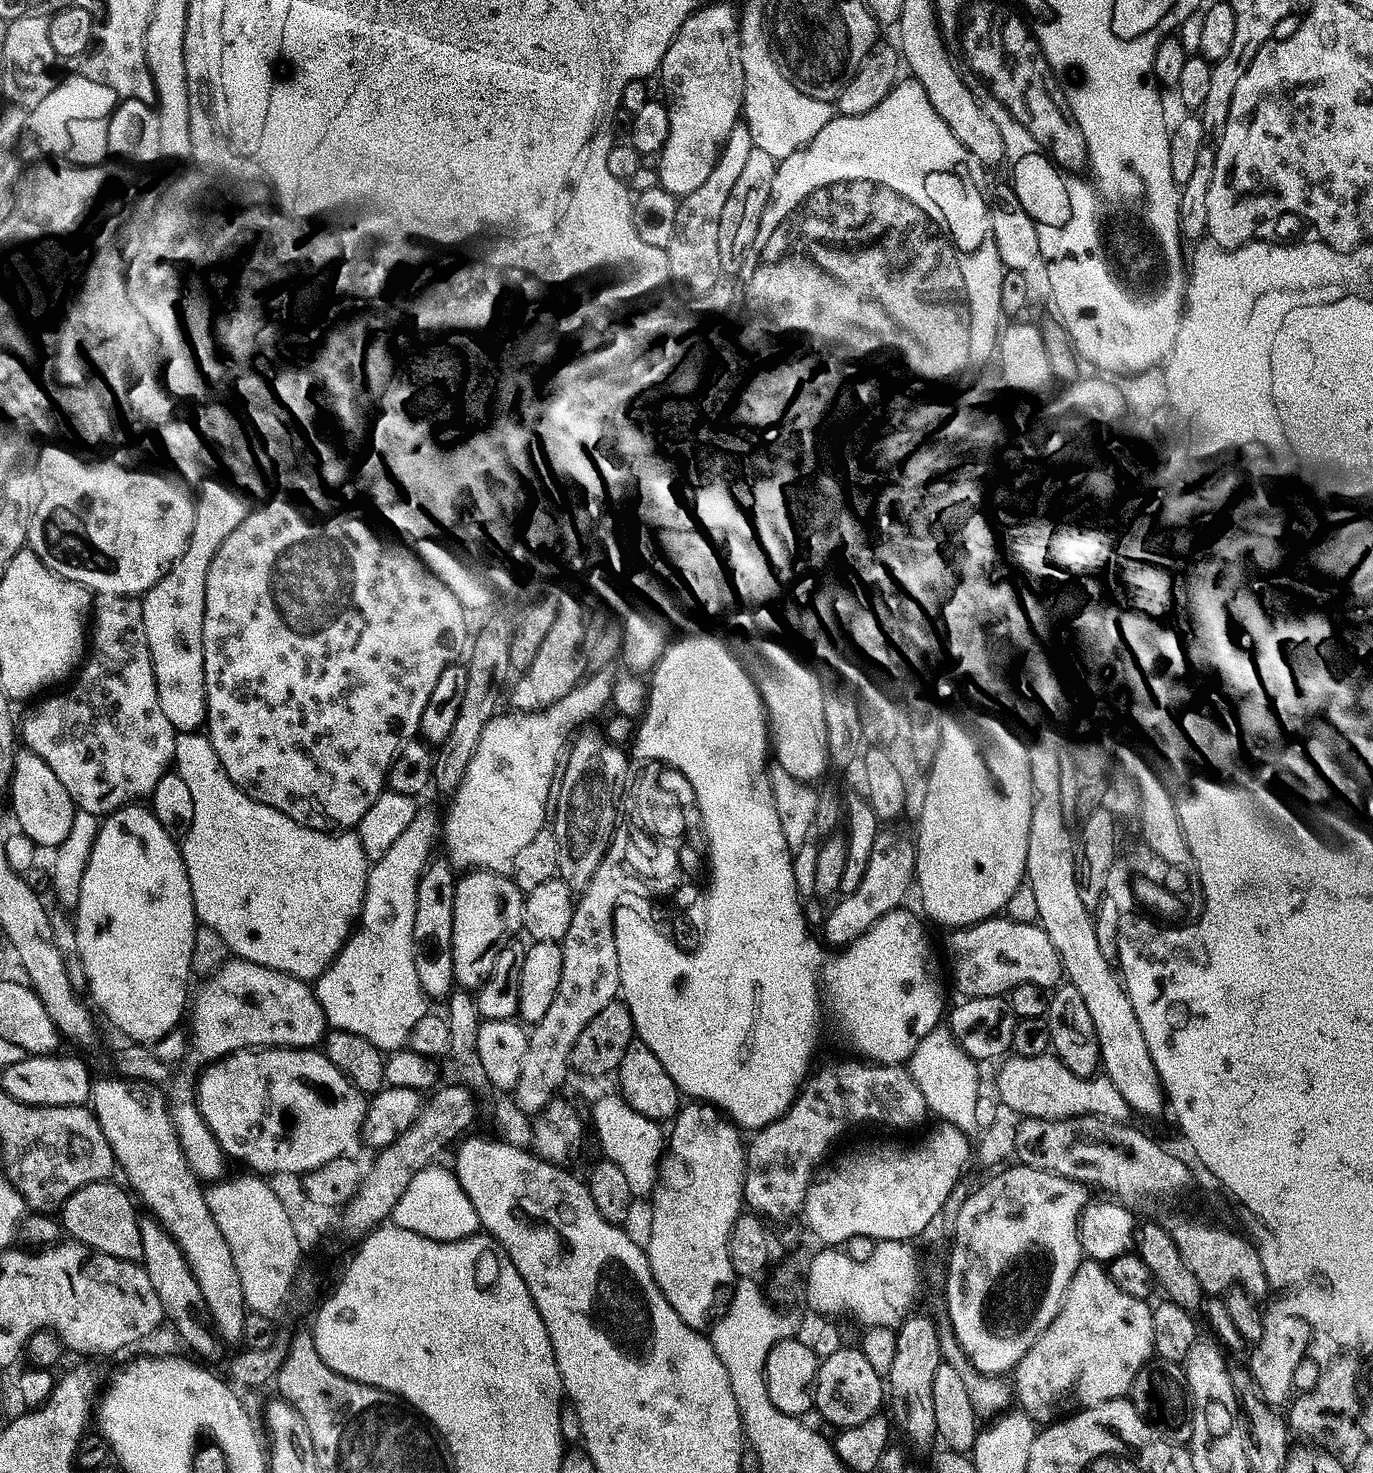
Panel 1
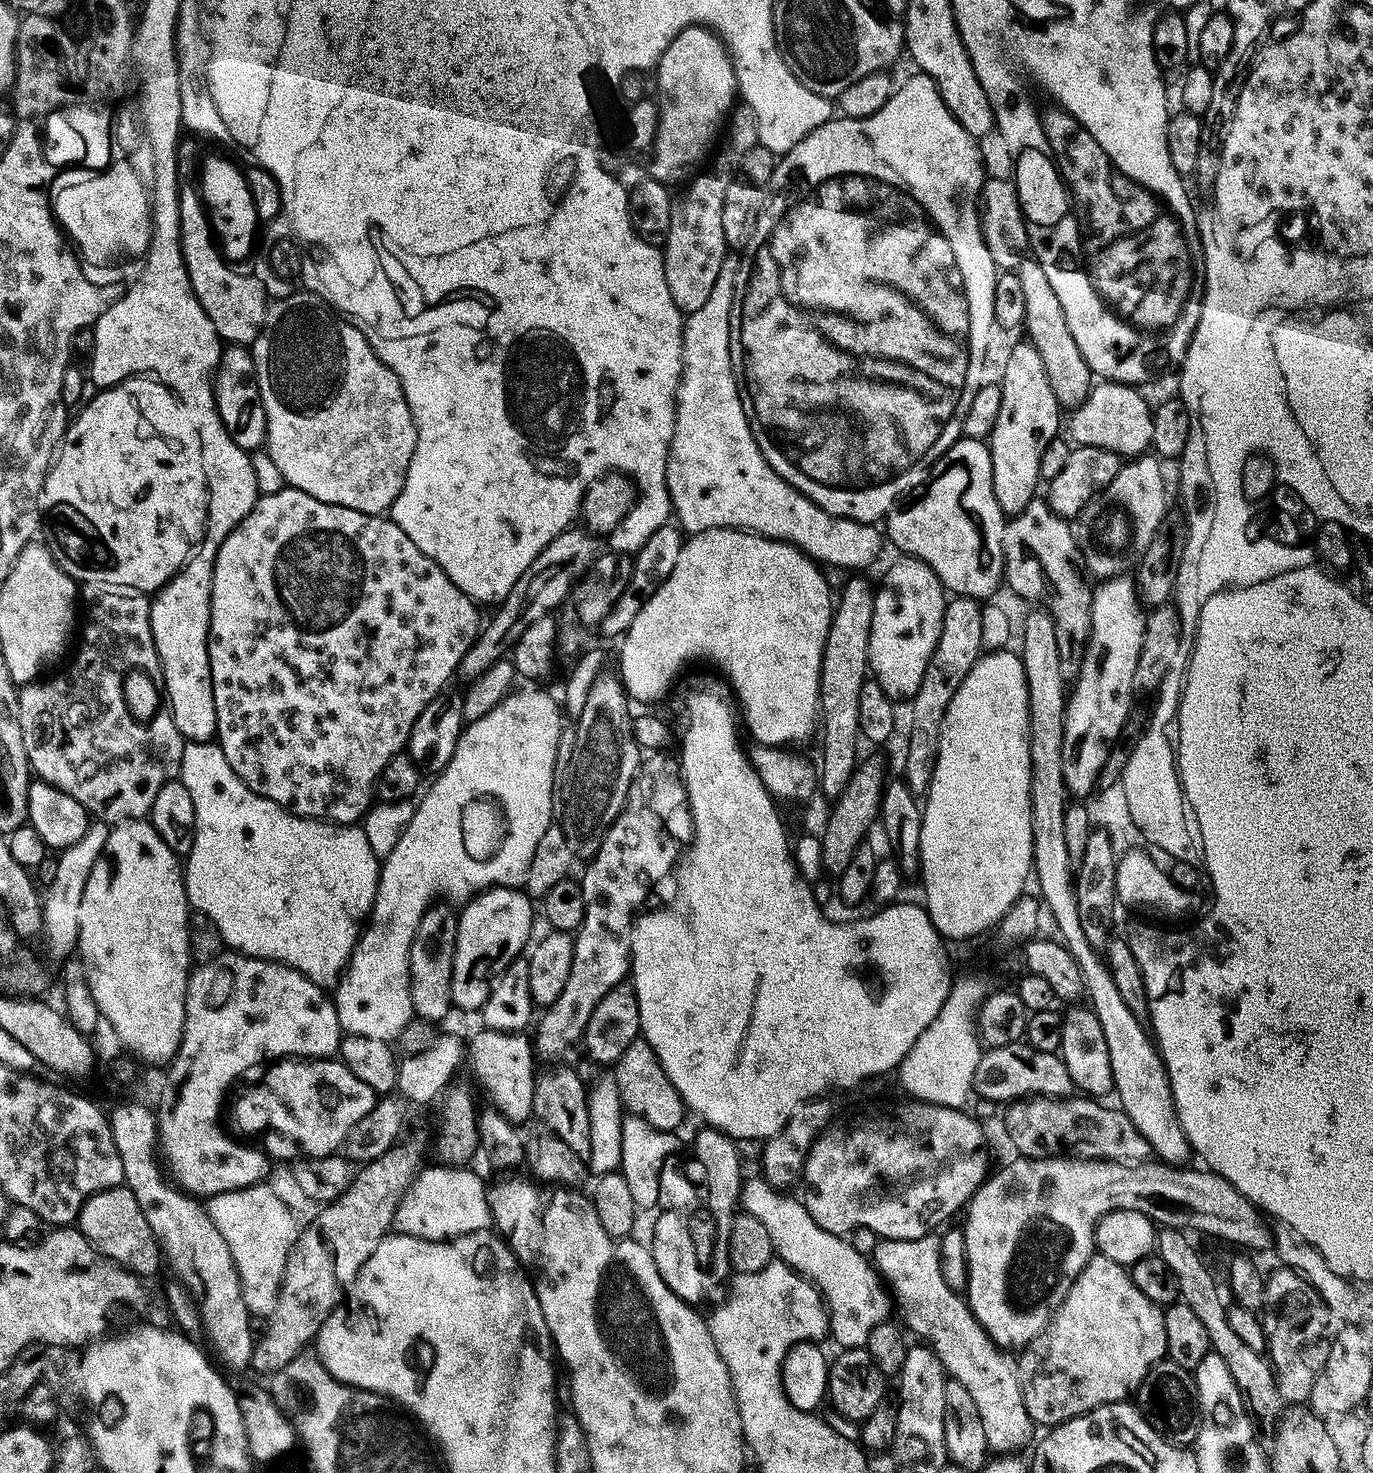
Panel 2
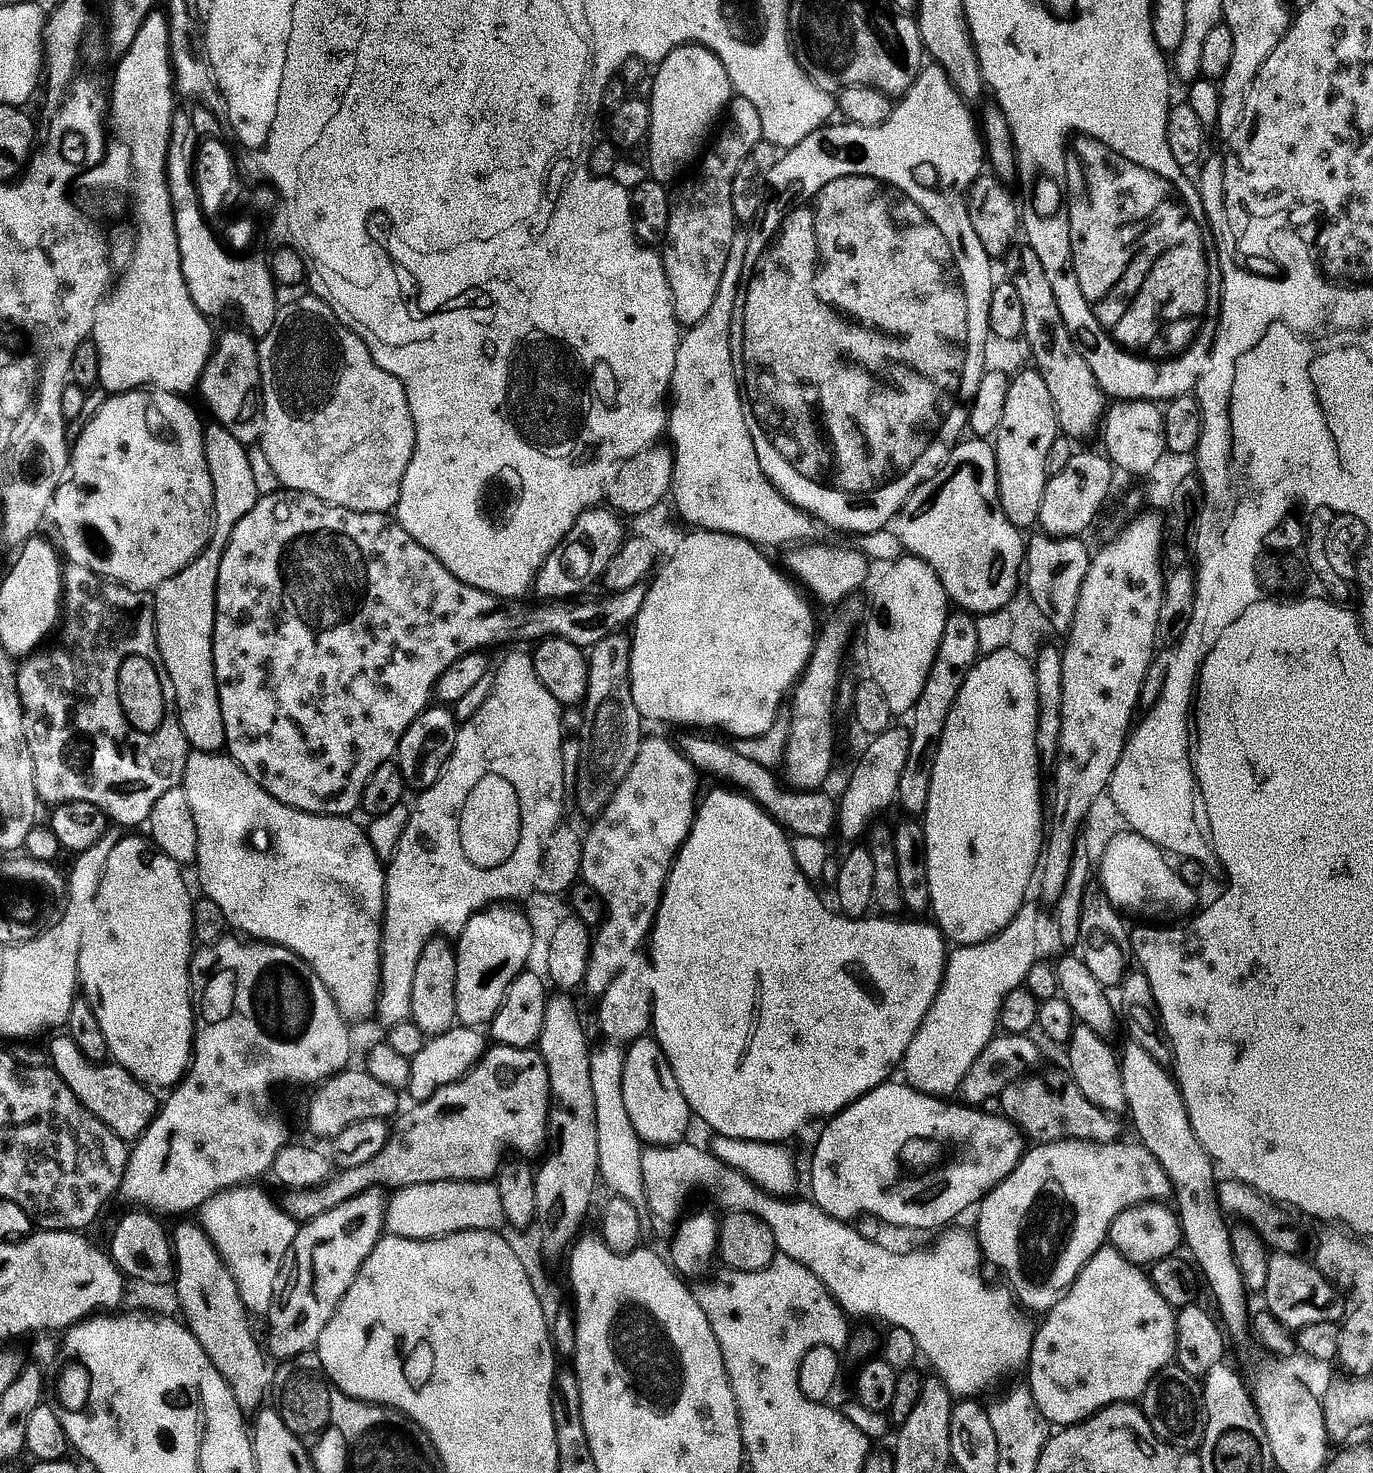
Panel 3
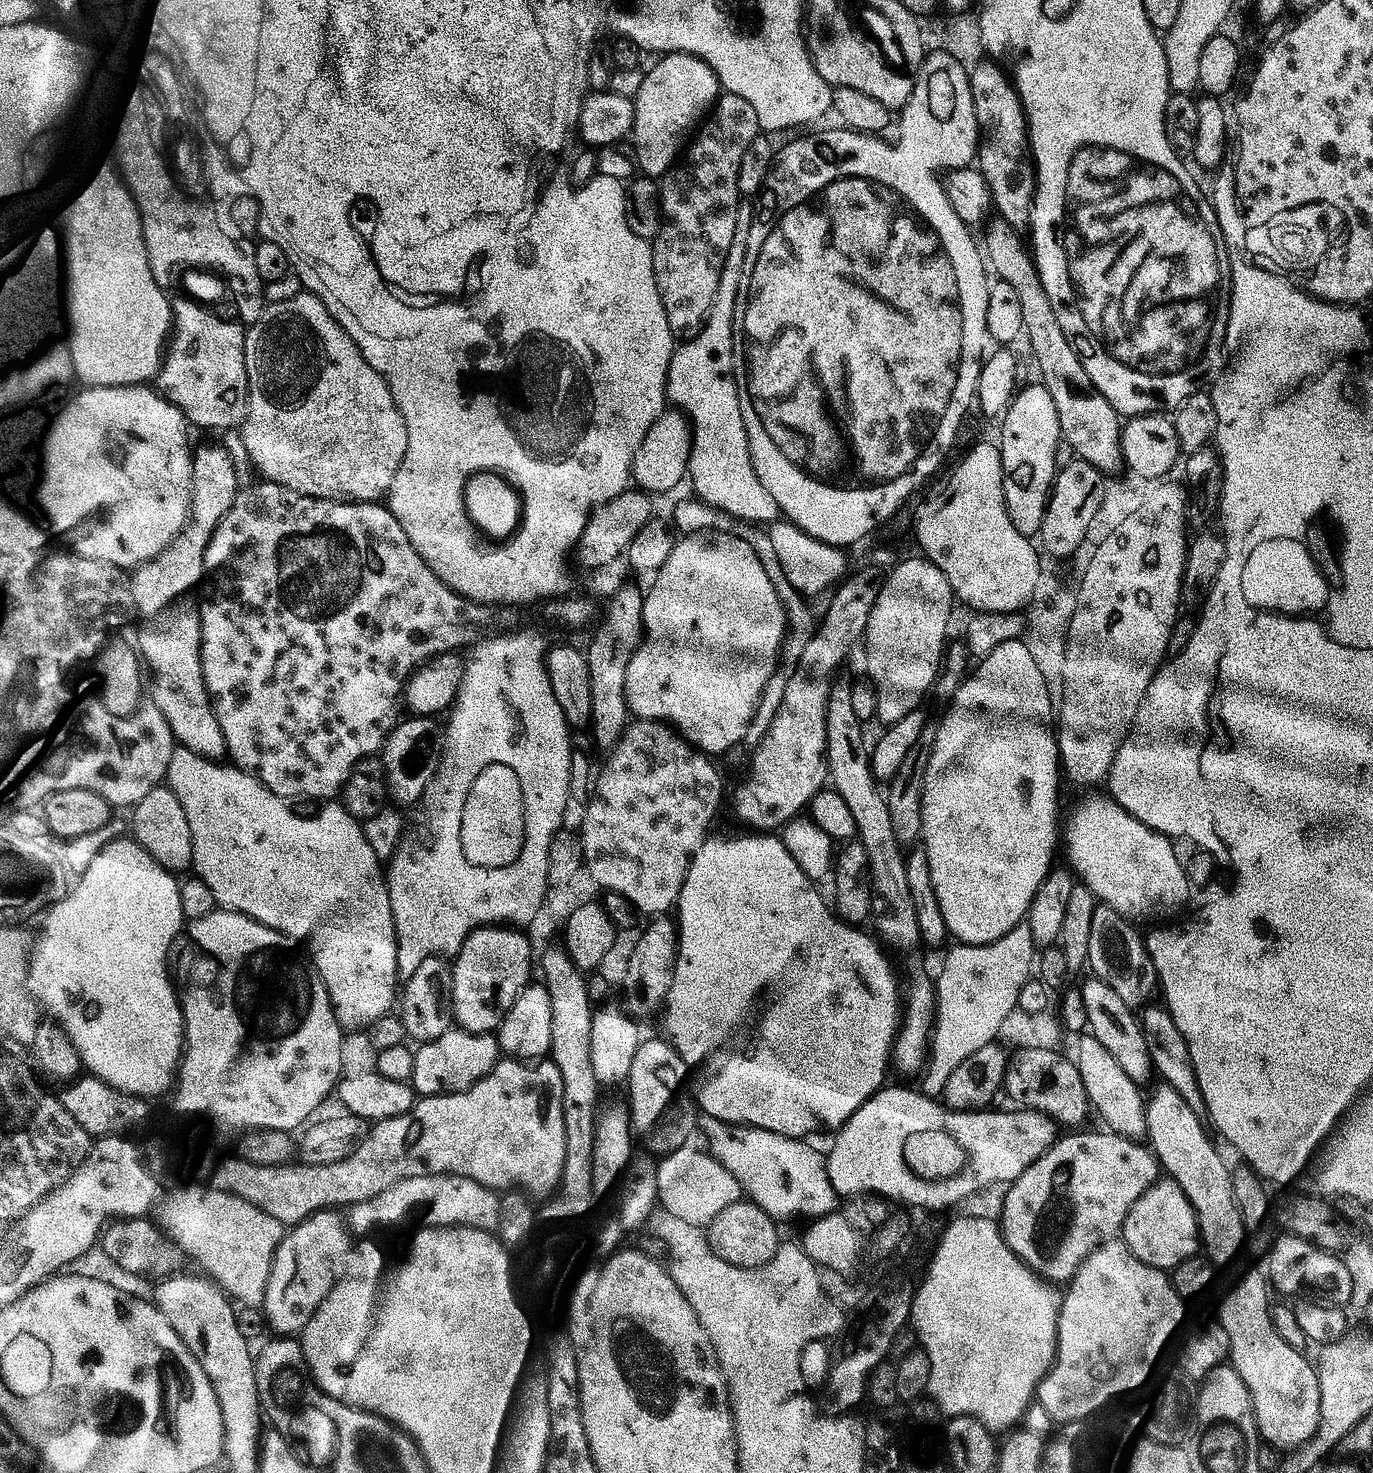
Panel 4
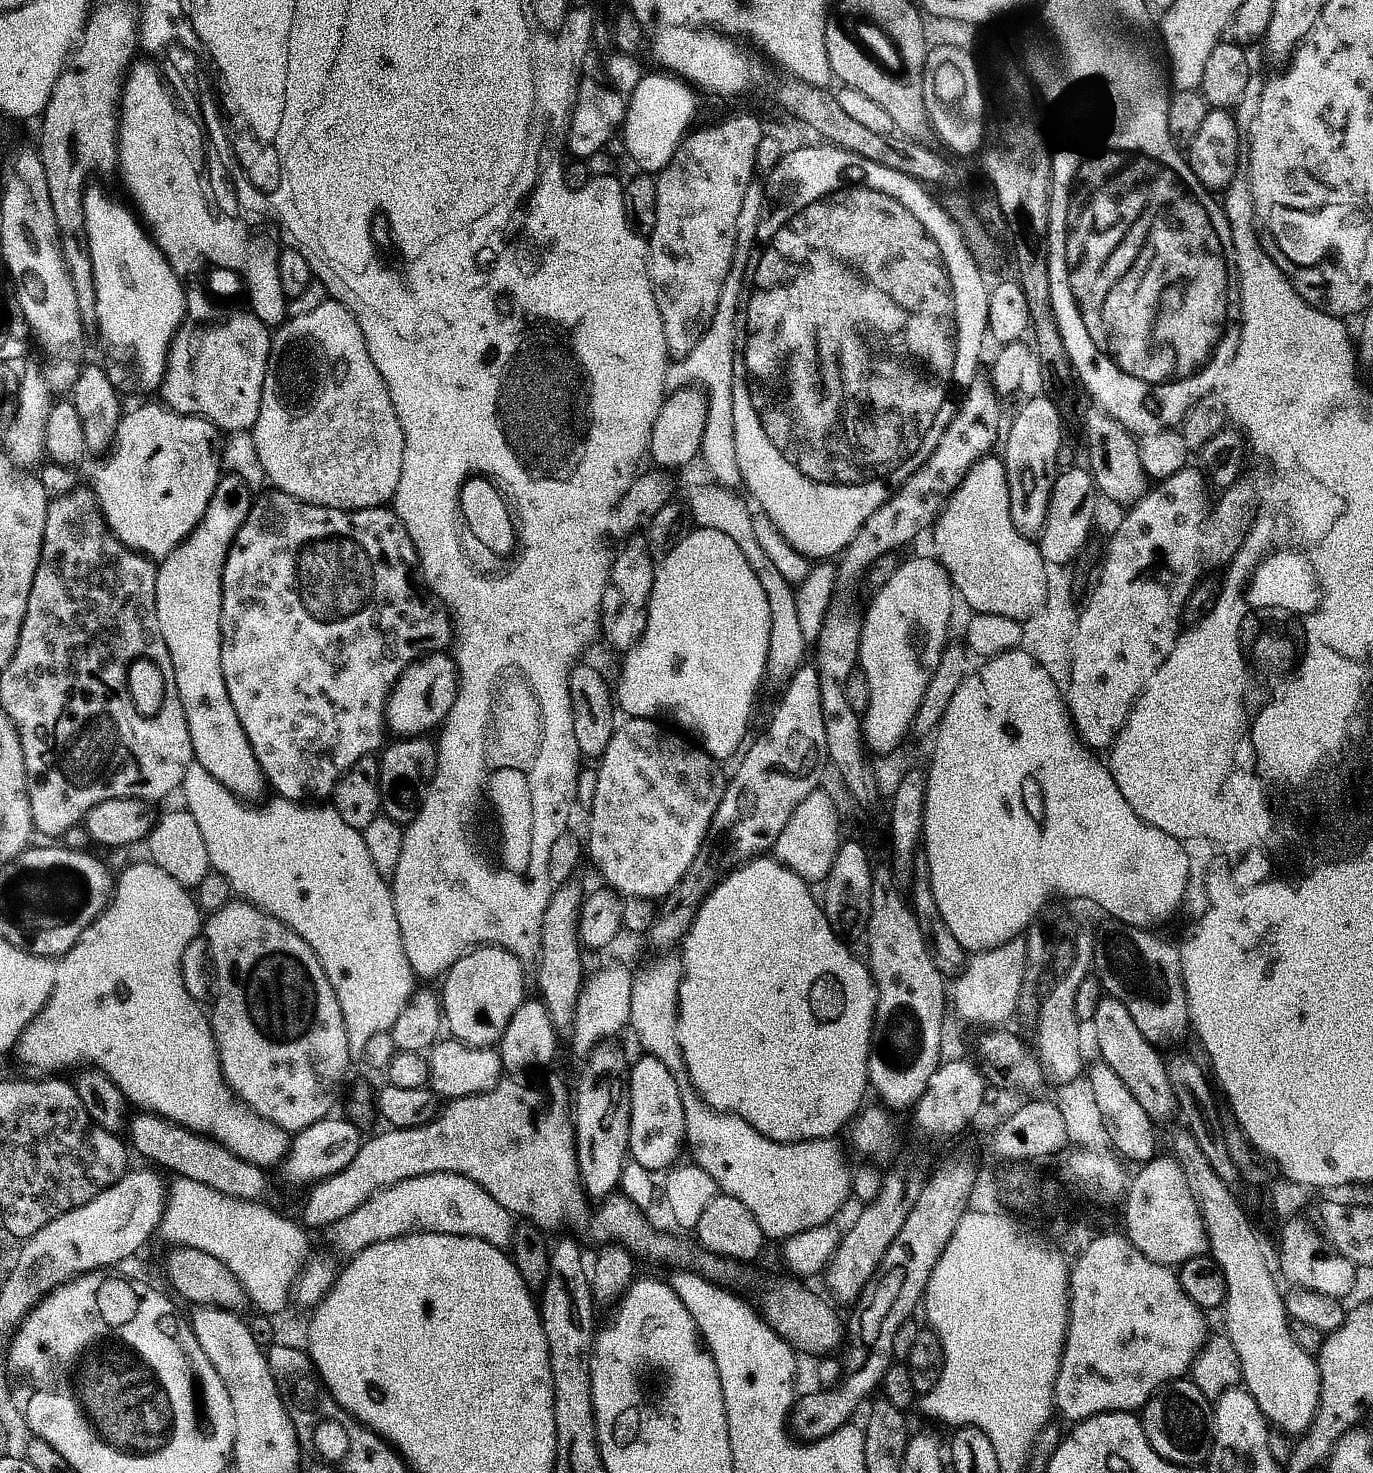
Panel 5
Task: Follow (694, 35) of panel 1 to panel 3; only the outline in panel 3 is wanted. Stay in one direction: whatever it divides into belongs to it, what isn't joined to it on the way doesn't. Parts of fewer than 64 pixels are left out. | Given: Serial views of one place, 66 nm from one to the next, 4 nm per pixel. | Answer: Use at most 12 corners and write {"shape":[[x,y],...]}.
{"shape":[[709,48],[659,61],[646,141],[668,186],[701,159],[734,93]]}

